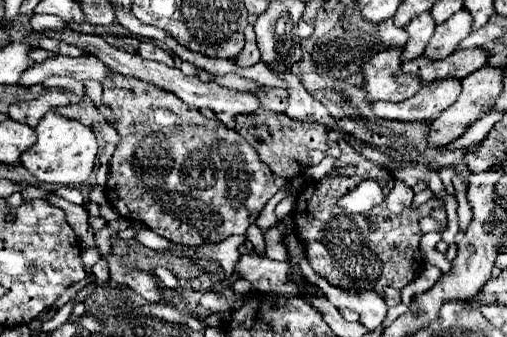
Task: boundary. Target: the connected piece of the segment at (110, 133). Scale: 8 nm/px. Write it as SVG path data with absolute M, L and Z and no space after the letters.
M103 119L101 123L97 123L97 125L89 125L89 127L93 127L93 129L97 129L101 135L103 135L103 139L107 141L107 143L119 143L119 135L117 135L117 131Z

